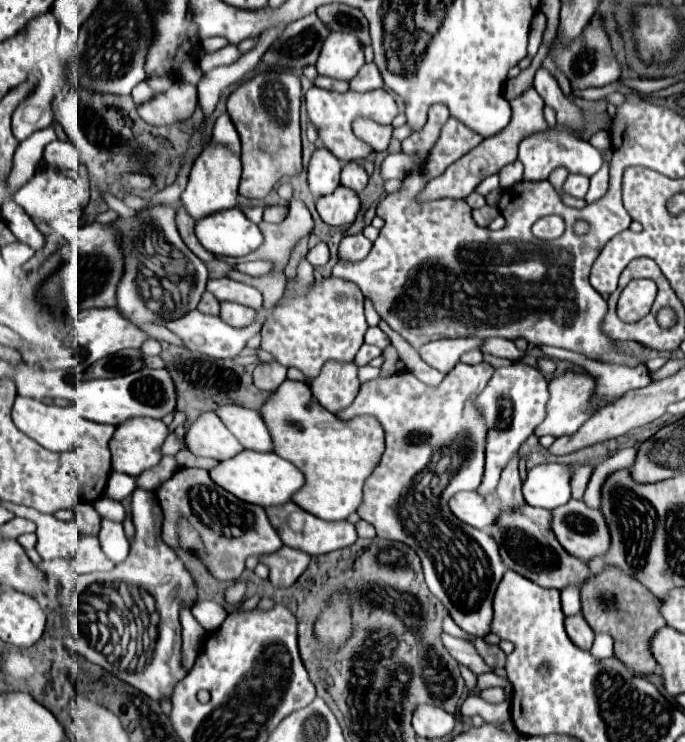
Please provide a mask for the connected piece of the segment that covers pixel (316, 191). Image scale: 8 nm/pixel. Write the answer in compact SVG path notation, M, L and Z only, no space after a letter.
M316 145L310 165L308 165L308 183L314 197L322 197L332 193L336 185L340 185L340 169L342 161L336 159L328 149L322 145Z

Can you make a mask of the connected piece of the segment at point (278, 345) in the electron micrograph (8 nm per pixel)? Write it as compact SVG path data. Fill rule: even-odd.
M326 277L314 281L312 289L300 297L288 297L270 313L262 325L262 349L286 367L298 367L308 379L320 375L326 361L348 363L356 357L366 333L364 295L352 281Z

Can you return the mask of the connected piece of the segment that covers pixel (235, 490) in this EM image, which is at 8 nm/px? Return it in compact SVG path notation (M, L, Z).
M240 451L236 457L228 461L220 461L214 469L208 471L212 481L226 489L228 493L236 495L238 499L246 503L254 503L260 507L270 507L270 505L284 505L290 501L290 497L304 485L304 475L278 457L276 453L258 453L258 451Z

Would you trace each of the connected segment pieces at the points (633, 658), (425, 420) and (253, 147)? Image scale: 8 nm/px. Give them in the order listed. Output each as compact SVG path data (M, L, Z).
M608 565L602 573L590 577L580 587L582 599L582 615L592 627L594 633L608 633L614 639L614 657L620 659L628 669L638 675L648 675L656 669L656 661L650 653L650 639L652 635L666 627L664 617L660 615L658 607L660 601L634 577L620 573L614 565Z
M486 361L478 365L460 363L452 369L438 387L424 385L412 373L400 371L388 379L374 379L360 387L354 403L338 417L352 419L356 415L374 415L384 427L384 453L364 483L364 501L358 507L360 519L374 525L376 535L410 545L422 559L428 589L444 603L456 625L468 633L490 633L492 621L492 597L506 573L506 565L500 561L496 541L470 525L458 521L448 509L448 499L456 491L478 489L484 473L484 441L486 429L480 409L476 409L476 397L484 391L494 367Z
M276 71L258 73L230 95L228 115L232 117L242 141L244 179L240 179L240 195L262 199L280 179L296 177L302 171L300 95L300 77Z

